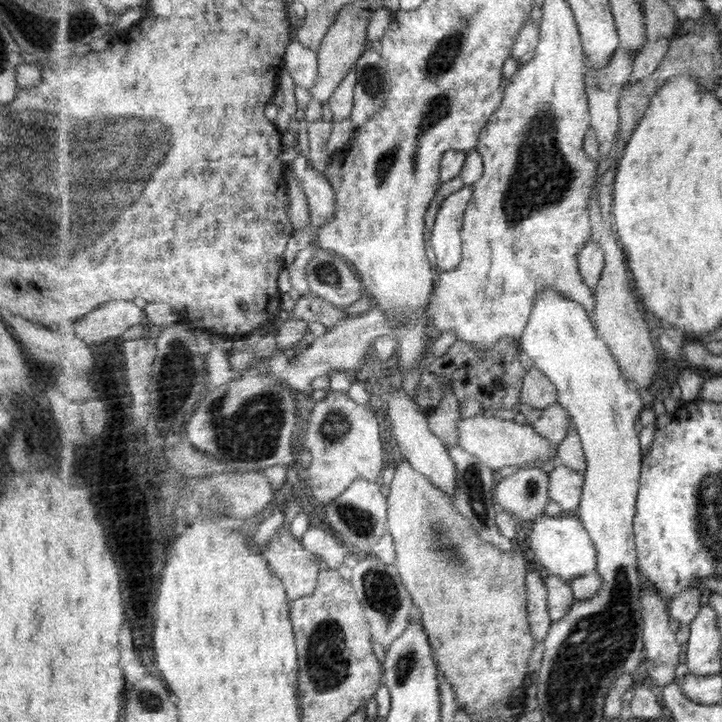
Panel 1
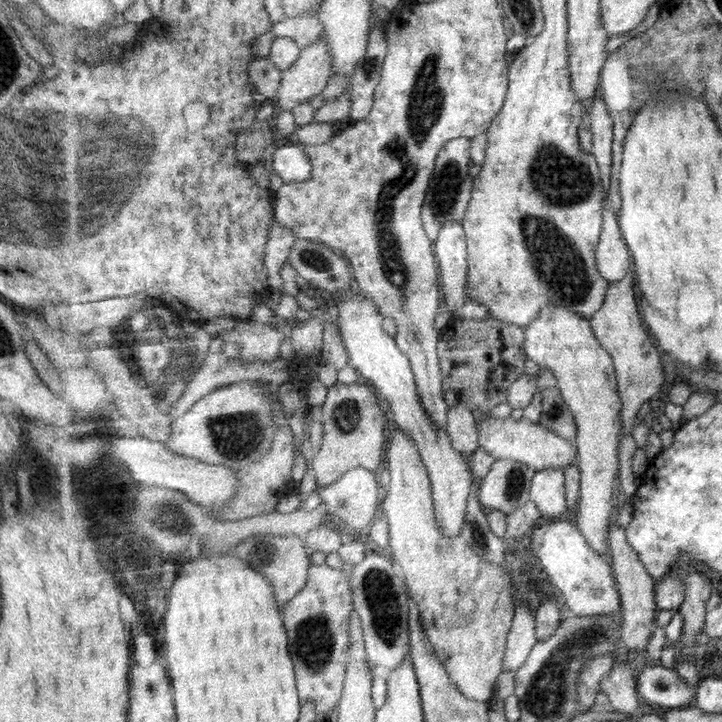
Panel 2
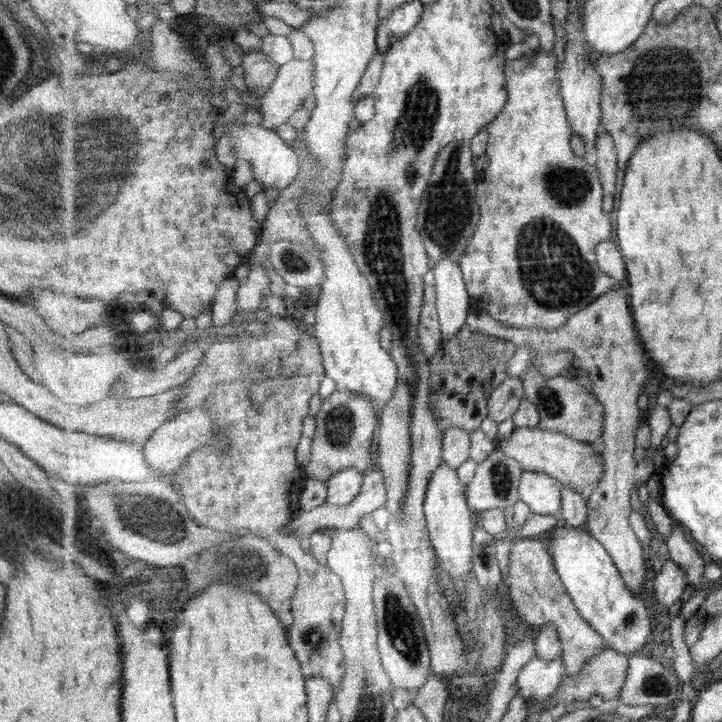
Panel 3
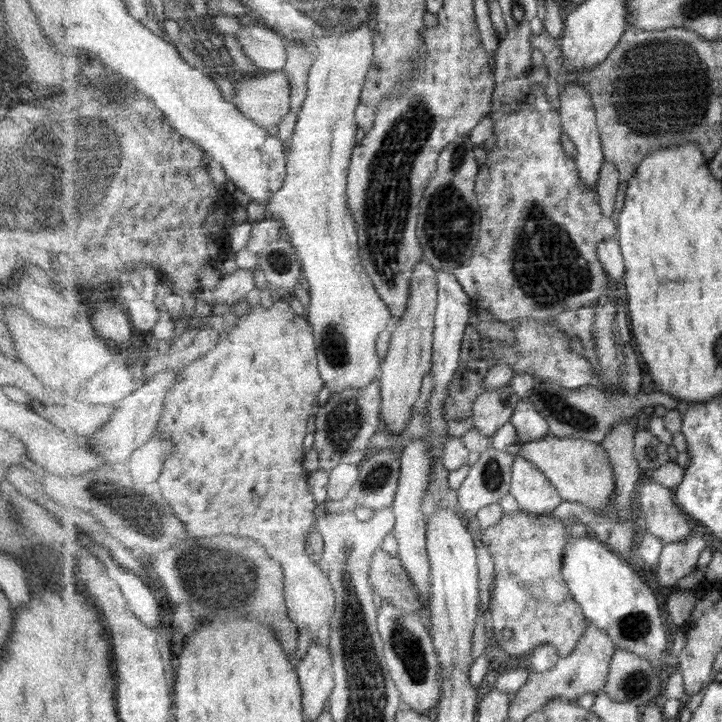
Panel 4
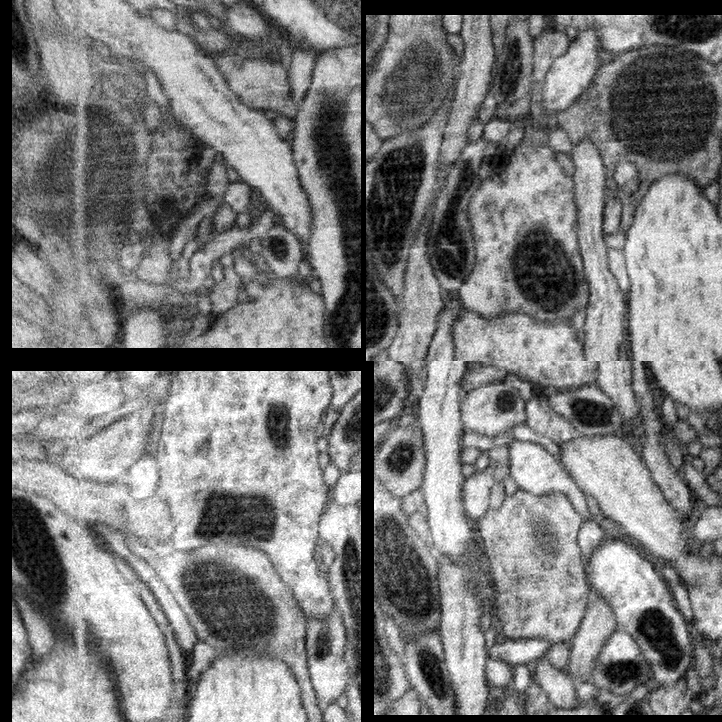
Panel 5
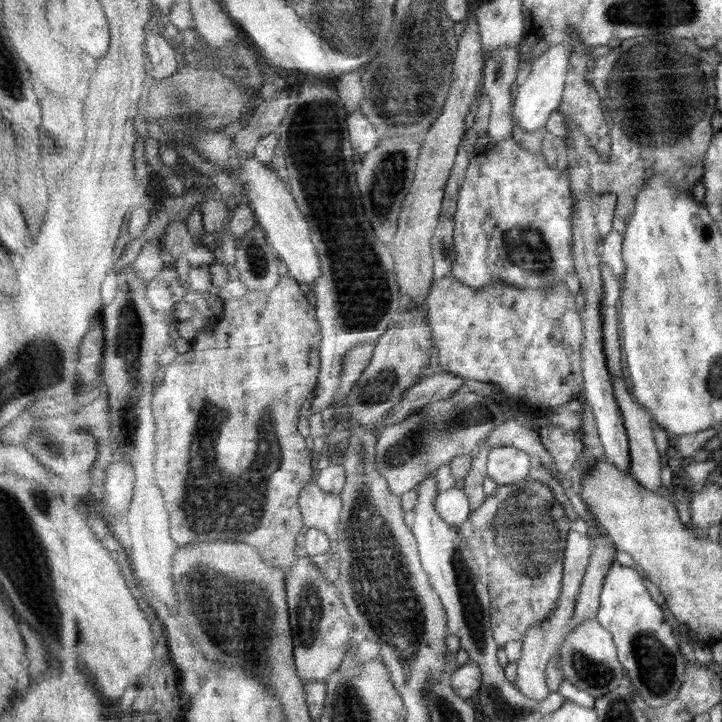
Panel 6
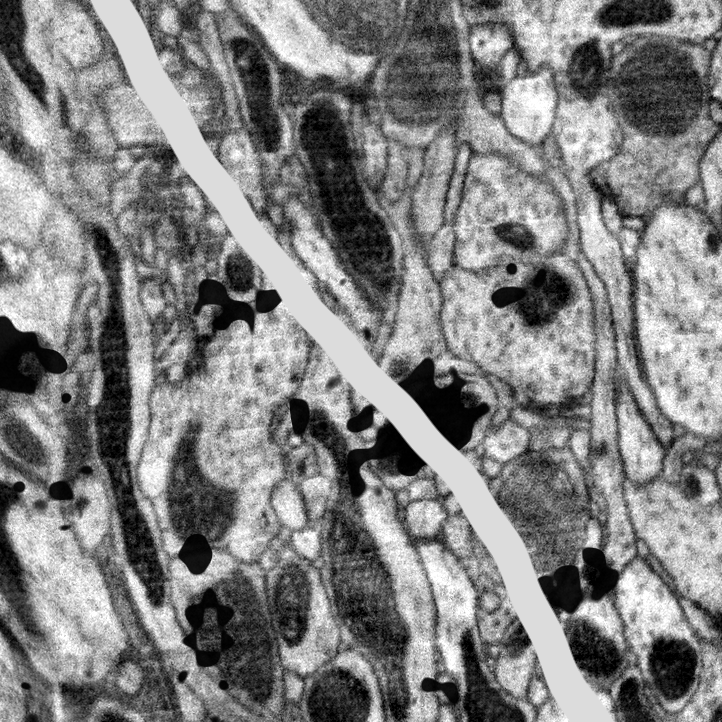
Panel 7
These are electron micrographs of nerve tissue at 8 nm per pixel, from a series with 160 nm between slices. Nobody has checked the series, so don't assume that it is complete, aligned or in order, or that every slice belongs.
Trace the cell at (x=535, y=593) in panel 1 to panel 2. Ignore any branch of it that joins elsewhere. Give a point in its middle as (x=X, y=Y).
(x=522, y=643)

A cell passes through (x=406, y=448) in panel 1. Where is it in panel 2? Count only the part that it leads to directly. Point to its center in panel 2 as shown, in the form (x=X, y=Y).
(x=378, y=357)

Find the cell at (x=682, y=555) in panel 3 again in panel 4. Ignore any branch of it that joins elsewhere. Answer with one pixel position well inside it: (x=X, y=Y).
(x=662, y=516)

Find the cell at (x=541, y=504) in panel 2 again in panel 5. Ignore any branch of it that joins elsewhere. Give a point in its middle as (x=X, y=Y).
(x=537, y=471)

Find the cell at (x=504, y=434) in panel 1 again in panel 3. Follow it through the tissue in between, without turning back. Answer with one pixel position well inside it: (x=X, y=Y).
(x=576, y=464)

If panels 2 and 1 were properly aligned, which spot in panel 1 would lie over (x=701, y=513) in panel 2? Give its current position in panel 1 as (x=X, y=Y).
(x=714, y=510)

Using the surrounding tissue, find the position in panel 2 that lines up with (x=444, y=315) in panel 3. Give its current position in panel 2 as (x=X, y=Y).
(x=446, y=302)

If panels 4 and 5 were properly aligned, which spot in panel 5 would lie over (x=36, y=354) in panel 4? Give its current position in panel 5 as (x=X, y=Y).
(x=48, y=340)

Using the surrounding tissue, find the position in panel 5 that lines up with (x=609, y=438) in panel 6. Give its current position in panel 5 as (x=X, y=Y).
(x=621, y=430)

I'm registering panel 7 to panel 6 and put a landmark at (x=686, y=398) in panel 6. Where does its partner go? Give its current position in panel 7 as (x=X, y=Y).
(x=706, y=384)

